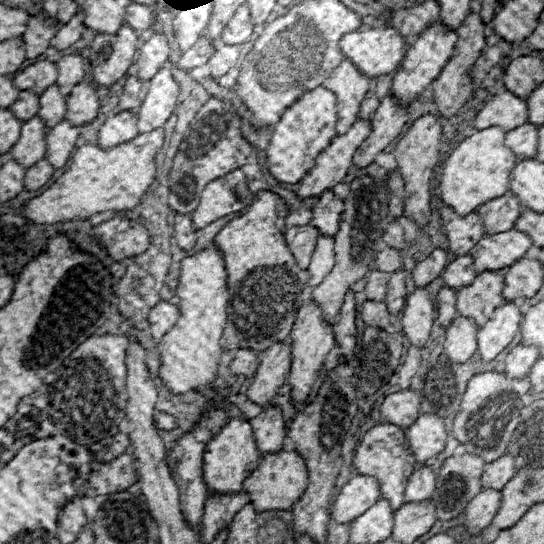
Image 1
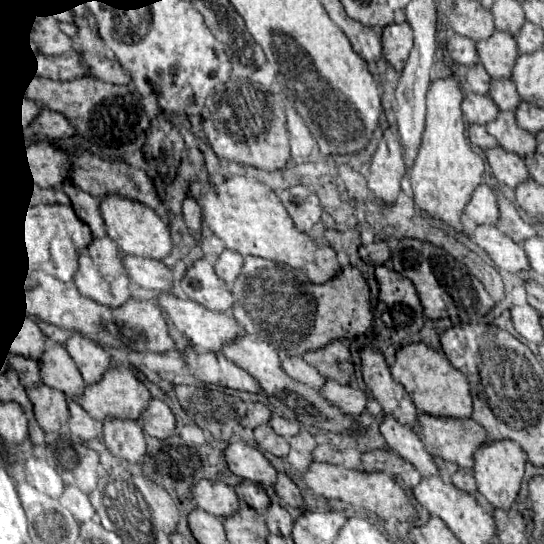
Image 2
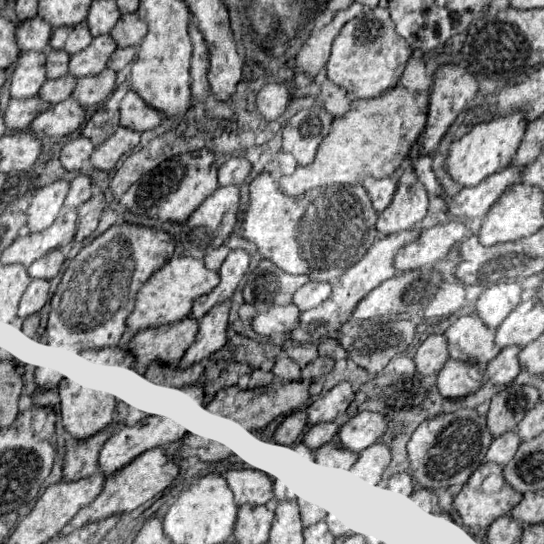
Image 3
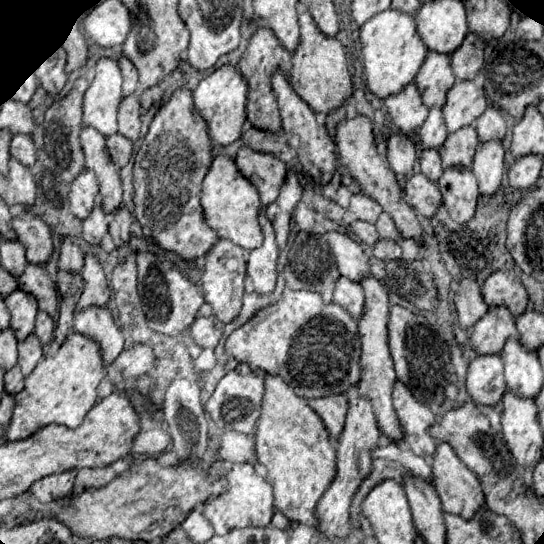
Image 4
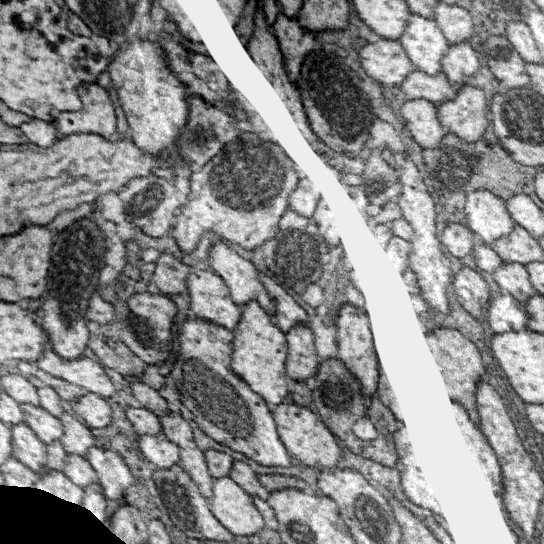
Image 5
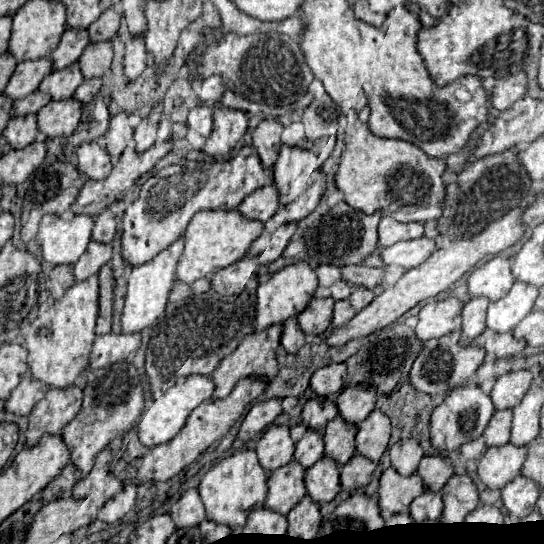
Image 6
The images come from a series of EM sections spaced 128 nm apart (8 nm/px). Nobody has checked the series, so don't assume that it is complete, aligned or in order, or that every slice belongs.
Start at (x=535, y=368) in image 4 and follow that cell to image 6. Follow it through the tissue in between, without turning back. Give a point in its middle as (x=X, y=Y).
(x=504, y=315)

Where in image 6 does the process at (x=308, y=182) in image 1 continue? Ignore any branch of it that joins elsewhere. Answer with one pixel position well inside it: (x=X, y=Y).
(x=295, y=169)

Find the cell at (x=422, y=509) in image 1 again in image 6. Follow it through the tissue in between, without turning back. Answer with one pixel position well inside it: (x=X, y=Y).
(x=539, y=327)

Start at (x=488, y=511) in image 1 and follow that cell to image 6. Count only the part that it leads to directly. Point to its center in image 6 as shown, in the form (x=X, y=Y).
(x=526, y=427)

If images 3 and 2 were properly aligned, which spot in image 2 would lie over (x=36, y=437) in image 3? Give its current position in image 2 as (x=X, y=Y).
(x=540, y=495)

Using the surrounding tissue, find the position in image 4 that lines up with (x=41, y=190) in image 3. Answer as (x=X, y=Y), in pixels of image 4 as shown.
(x=67, y=184)

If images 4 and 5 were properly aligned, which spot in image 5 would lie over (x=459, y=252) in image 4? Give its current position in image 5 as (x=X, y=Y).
(x=446, y=159)

